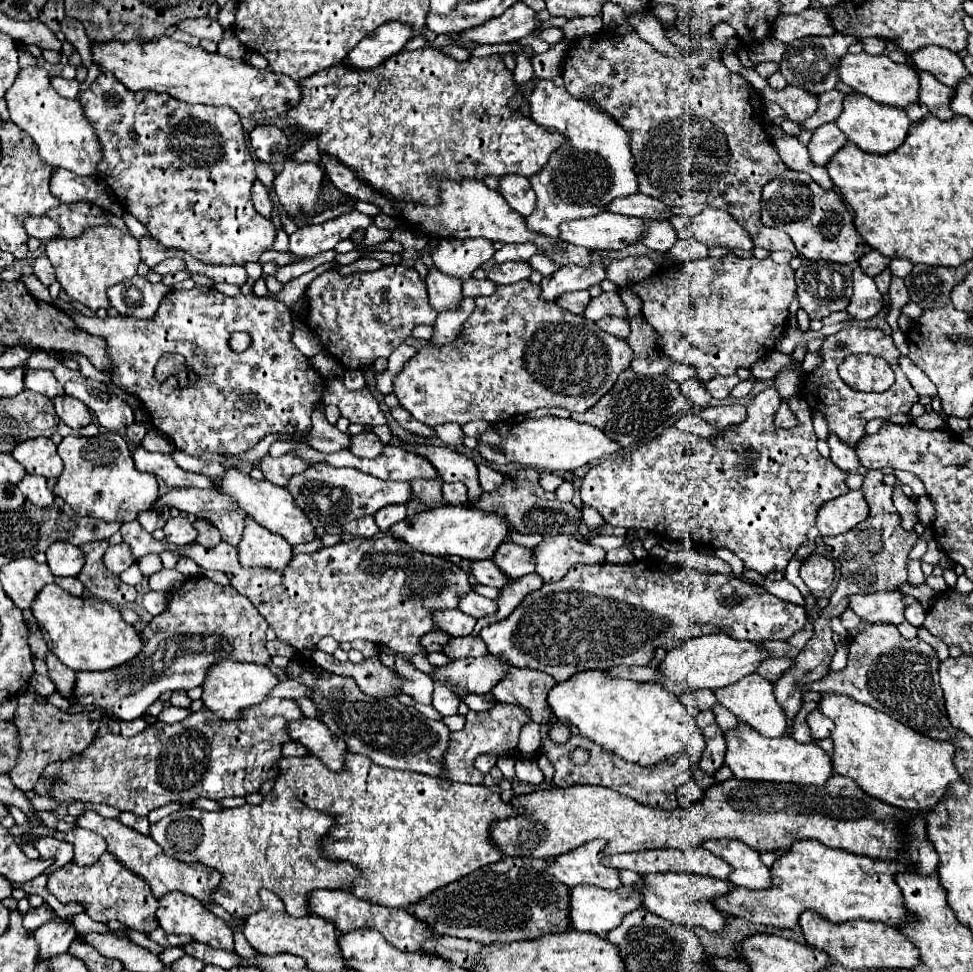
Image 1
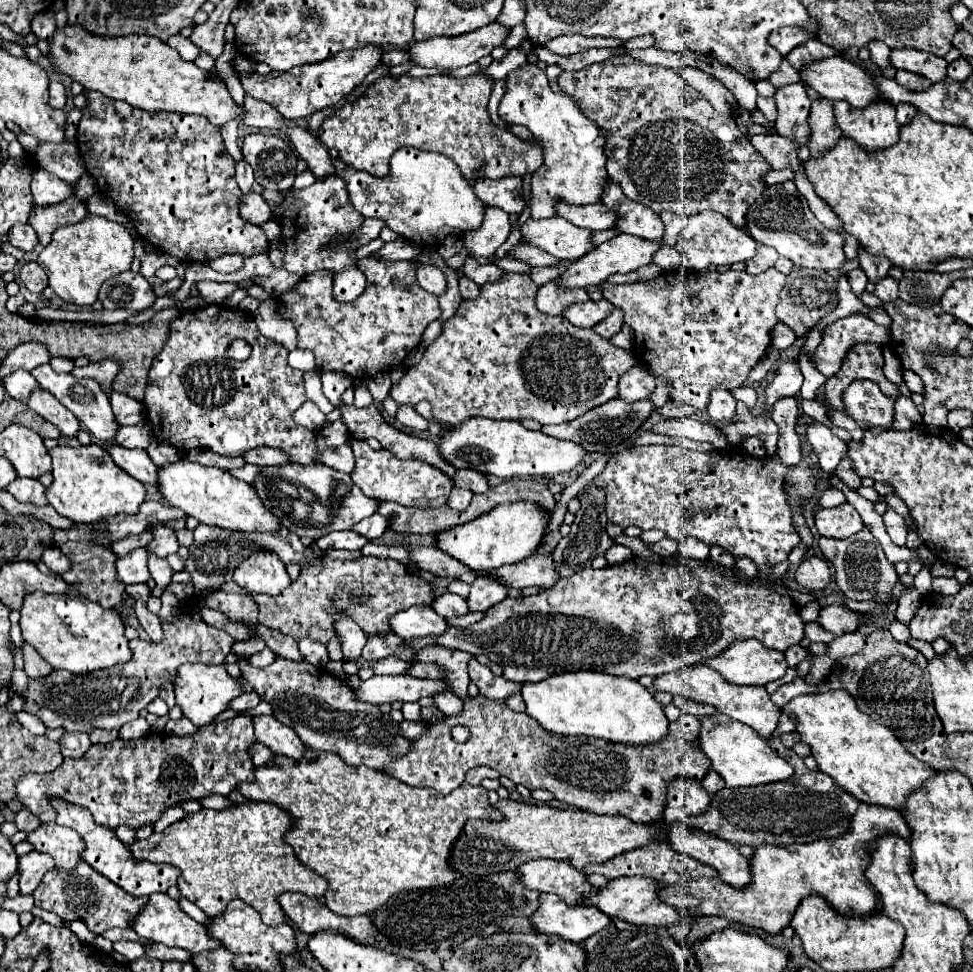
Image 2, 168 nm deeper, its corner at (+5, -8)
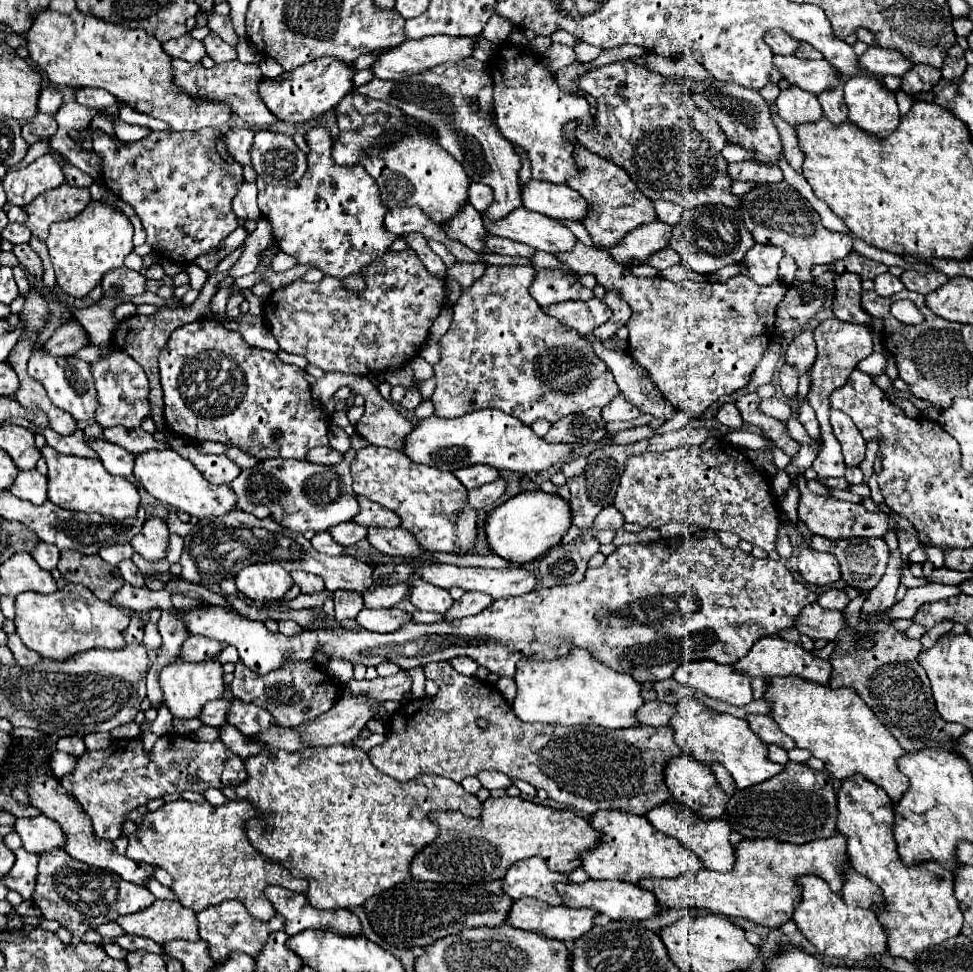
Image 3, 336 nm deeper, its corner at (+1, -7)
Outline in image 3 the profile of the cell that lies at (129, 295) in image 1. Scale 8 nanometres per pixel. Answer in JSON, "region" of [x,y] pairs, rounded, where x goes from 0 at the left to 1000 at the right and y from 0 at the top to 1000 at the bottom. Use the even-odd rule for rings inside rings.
{"region":[[[125,274],[125,276],[113,278],[105,286],[105,298],[107,298],[107,305],[113,305],[113,307],[119,307],[119,305],[134,307],[150,298],[150,286],[144,280],[138,280]]]}

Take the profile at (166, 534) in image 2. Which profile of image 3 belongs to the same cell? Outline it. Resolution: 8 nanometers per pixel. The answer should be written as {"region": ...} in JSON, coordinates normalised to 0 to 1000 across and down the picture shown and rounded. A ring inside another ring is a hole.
{"region":[[[152,533],[144,545],[134,556],[134,562],[150,576],[160,578],[166,576],[173,562],[173,541],[166,537],[166,533]]]}

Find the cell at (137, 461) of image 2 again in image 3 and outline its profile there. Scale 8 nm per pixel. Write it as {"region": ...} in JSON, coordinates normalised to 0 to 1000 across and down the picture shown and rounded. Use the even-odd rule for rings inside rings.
{"region":[[[99,451],[90,457],[105,473],[107,481],[117,488],[117,490],[127,490],[127,492],[136,492],[136,481],[138,481],[138,469],[129,463],[125,463],[125,459],[117,459],[105,451]]]}

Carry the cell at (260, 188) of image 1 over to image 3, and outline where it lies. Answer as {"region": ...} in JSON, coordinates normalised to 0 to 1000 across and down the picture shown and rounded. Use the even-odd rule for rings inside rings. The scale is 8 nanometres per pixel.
{"region":[[[238,132],[230,138],[232,152],[236,160],[247,169],[257,169],[257,150],[261,136],[257,132]]]}

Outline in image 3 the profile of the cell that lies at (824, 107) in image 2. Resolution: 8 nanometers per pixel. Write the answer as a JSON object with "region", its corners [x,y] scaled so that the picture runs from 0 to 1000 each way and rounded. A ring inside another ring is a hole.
{"region":[[[865,86],[857,88],[853,93],[847,93],[845,97],[841,97],[841,103],[845,107],[847,119],[857,126],[857,128],[865,128],[872,121],[872,111],[867,107],[867,97],[865,97]]]}

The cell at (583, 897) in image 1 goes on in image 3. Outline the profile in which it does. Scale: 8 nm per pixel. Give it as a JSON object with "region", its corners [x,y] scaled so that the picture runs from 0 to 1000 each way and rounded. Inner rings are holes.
{"region":[[[536,924],[532,928],[528,928],[528,932],[522,938],[520,949],[528,955],[541,957],[541,959],[555,959],[561,965],[571,965],[578,969],[586,969],[596,965],[598,961],[602,961],[608,955],[608,947],[610,947],[610,936],[606,934],[584,934],[584,932],[561,932],[561,928],[553,928],[553,924]]]}

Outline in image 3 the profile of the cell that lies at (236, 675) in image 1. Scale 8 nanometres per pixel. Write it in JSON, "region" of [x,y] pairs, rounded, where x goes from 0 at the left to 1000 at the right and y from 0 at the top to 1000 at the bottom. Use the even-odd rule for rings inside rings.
{"region":[[[183,679],[179,683],[173,683],[166,687],[162,702],[166,708],[169,716],[169,726],[177,733],[181,739],[199,739],[203,730],[216,720],[224,720],[230,712],[230,702],[228,702],[228,683],[222,679],[210,679],[210,681],[189,681]]]}

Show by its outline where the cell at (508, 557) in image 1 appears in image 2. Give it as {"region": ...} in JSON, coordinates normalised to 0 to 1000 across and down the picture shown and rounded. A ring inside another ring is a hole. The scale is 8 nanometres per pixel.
{"region":[[[491,592],[491,596],[483,604],[481,624],[483,629],[502,629],[522,614],[522,604],[504,592]]]}

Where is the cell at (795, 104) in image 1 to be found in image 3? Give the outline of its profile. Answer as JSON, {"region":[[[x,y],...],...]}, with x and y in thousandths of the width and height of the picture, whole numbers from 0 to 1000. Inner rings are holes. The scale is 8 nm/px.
{"region":[[[812,88],[804,93],[798,101],[800,119],[808,123],[812,130],[820,130],[826,126],[841,126],[845,121],[845,109],[839,97],[822,93],[820,88]]]}

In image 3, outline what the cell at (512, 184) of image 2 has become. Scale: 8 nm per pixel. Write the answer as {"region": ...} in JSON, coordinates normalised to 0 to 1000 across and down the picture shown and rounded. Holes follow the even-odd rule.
{"region":[[[485,187],[481,193],[481,208],[491,216],[497,218],[506,210],[506,193],[499,189]]]}

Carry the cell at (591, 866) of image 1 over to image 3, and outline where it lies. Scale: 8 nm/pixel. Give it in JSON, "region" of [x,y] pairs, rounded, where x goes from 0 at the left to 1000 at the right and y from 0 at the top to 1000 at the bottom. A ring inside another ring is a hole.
{"region":[[[541,883],[530,887],[520,897],[516,905],[516,916],[526,926],[549,922],[561,930],[573,932],[578,930],[578,924],[573,924],[569,907],[584,907],[584,901],[567,897],[555,883]]]}

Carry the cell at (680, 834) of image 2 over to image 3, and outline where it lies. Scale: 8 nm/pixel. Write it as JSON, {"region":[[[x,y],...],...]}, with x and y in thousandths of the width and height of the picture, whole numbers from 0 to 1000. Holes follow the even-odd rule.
{"region":[[[693,821],[684,823],[680,829],[674,829],[670,833],[666,833],[664,842],[668,844],[668,848],[682,856],[684,860],[695,862],[703,872],[707,872],[709,877],[713,877],[719,887],[736,897],[750,897],[754,891],[754,874],[752,868],[748,864],[750,860],[750,850],[744,844],[724,844],[719,840],[715,840],[709,831],[701,829],[699,825],[693,825]]]}

